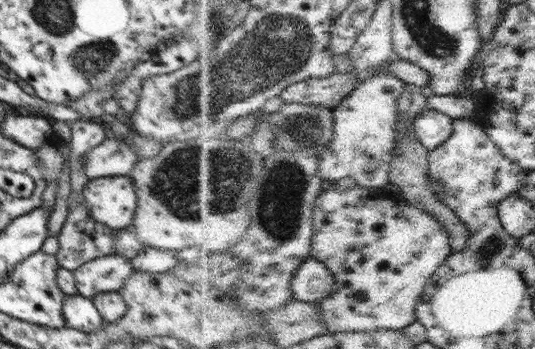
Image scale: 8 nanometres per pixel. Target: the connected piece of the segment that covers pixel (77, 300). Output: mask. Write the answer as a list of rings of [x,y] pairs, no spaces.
[[[79,293],[65,297],[61,310],[67,327],[85,333],[97,332],[105,323],[92,298],[83,297]]]

